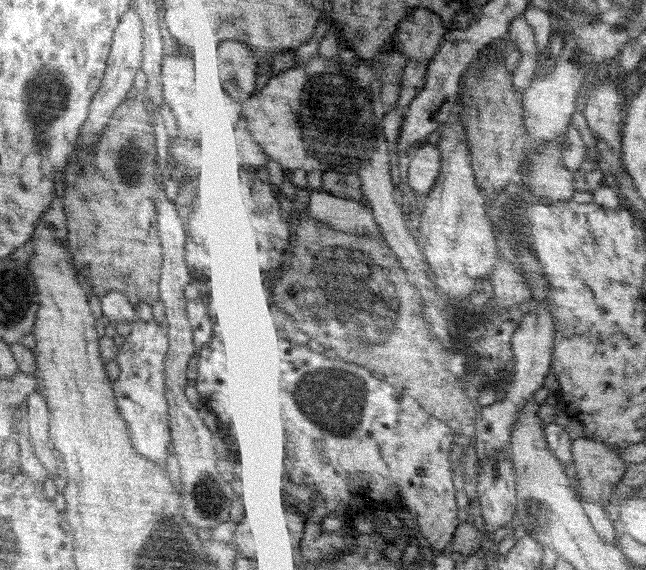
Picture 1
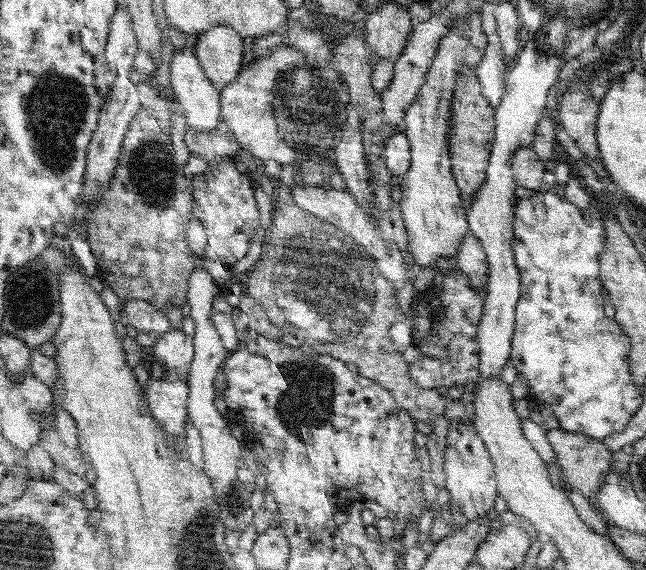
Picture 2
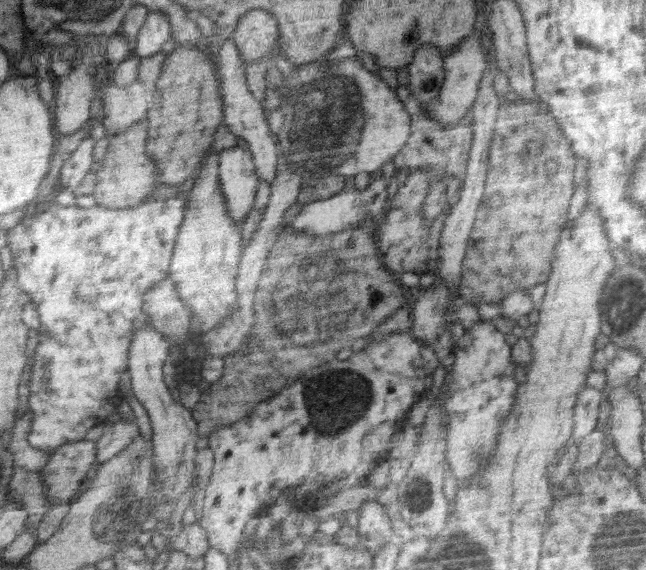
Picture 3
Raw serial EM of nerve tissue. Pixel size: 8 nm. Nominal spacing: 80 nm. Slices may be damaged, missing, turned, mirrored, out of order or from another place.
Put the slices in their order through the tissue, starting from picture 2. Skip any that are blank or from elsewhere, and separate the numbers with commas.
2, 1, 3

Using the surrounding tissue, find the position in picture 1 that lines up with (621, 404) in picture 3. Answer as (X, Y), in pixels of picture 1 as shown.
(4, 407)

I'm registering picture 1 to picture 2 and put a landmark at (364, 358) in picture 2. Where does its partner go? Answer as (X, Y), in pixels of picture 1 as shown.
(394, 367)

